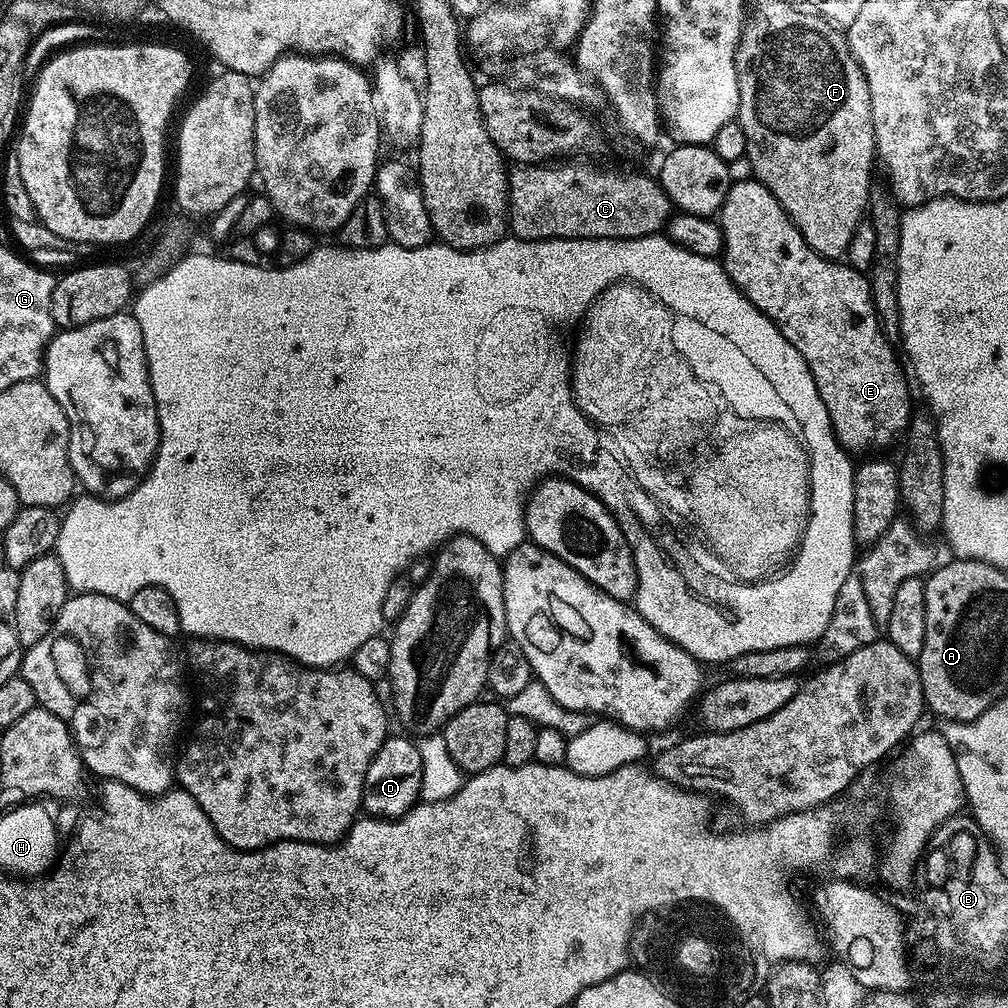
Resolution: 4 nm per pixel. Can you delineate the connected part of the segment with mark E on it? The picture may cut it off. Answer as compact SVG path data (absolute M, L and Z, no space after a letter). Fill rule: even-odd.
M755 178L747 179L737 179L732 183L730 190L726 194L726 202L718 213L718 223L720 229L724 231L722 263L728 272L728 276L740 287L740 291L744 293L744 297L750 303L758 306L758 310L762 310L762 314L766 314L776 323L778 330L786 338L786 342L790 342L790 346L794 346L794 350L798 350L798 354L802 354L802 358L818 386L818 394L822 394L822 402L826 406L826 414L830 414L832 429L836 432L836 438L844 449L868 448L871 444L880 444L883 440L888 440L891 436L898 435L899 432L901 435L907 429L908 421L914 411L912 400L908 397L909 377L906 372L906 377L904 377L904 372L900 369L900 364L896 361L896 354L892 350L893 345L882 334L880 319L876 316L876 311L872 305L872 291L868 285L868 276L863 272L854 270L847 262L826 260L808 247L807 242L802 238L802 234L796 228L796 223L788 217L786 210L782 210L778 198L774 198L774 194L770 194L768 187L765 184L761 184L759 180Z

